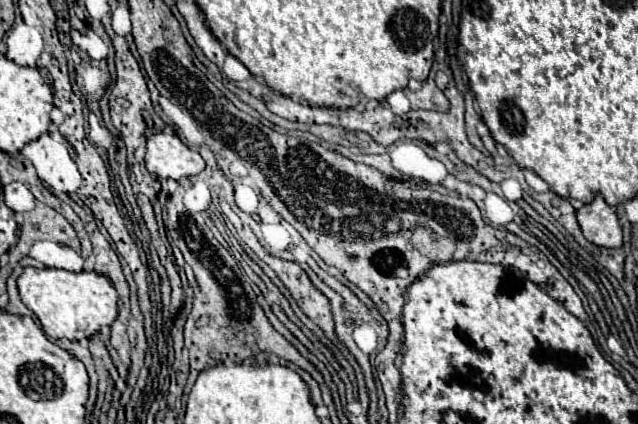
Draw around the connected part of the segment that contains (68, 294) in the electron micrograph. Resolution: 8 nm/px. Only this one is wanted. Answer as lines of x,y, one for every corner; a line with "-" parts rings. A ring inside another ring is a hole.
25,268
17,280
17,286
23,304
39,318
41,328
49,338
69,338
69,340
89,338
97,334
103,326
111,326
111,322
117,318
117,292
111,280
97,272
75,274
67,270
55,270
55,268

